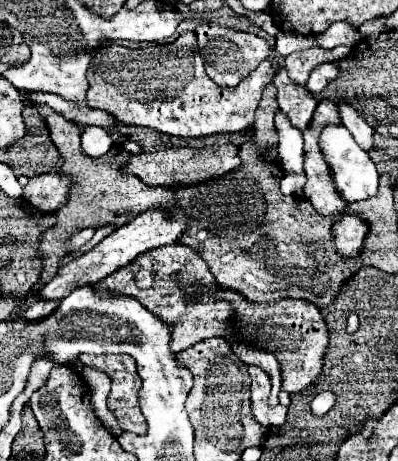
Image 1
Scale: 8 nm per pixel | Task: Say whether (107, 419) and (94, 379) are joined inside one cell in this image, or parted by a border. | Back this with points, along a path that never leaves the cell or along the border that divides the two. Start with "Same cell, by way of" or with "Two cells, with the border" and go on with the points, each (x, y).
Same cell, by way of (98, 399)

